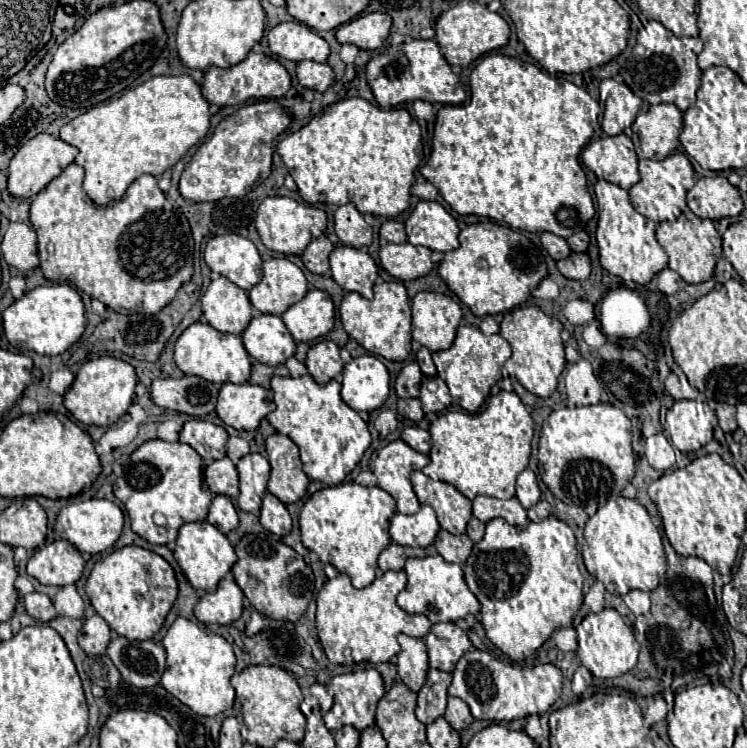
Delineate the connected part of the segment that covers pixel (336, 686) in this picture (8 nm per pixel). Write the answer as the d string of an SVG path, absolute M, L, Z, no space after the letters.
M365 669L365 671L357 671L357 673L335 675L331 679L329 687L333 691L334 704L327 713L323 714L323 721L330 731L340 729L345 725L355 727L357 731L363 731L365 727L375 723L377 703L385 693L383 677L377 669Z

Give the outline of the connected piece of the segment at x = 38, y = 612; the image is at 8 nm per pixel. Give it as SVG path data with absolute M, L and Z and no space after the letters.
M29 593L23 597L23 605L25 611L39 623L49 623L51 619L57 617L57 611L51 603L51 599L43 593Z

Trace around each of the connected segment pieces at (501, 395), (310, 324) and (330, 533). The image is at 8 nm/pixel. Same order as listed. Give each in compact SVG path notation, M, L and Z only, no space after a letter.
M499 391L489 397L487 405L477 413L447 411L441 413L429 427L431 433L431 461L423 473L455 485L465 497L489 495L509 499L515 495L515 477L527 467L531 455L533 419L517 393Z
M309 289L307 295L289 307L281 319L295 341L315 341L333 327L333 301L325 291Z
M341 483L325 487L309 497L299 513L301 541L315 551L323 563L331 563L349 575L353 587L367 587L377 577L377 557L391 543L389 521L395 513L395 499L381 487L363 487L357 483Z

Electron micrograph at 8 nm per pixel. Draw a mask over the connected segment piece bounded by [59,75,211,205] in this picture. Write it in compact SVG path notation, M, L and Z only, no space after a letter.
M159 75L159 77L151 77L149 81L137 85L131 91L125 91L123 95L115 99L97 103L95 107L87 109L79 117L63 125L59 137L79 149L75 163L79 163L85 169L83 189L95 203L105 205L109 201L121 199L129 183L133 183L137 177L147 175L147 173L159 177L169 167L173 167L193 145L197 145L207 135L209 119L211 119L209 103L201 95L201 87L195 83L193 77Z

